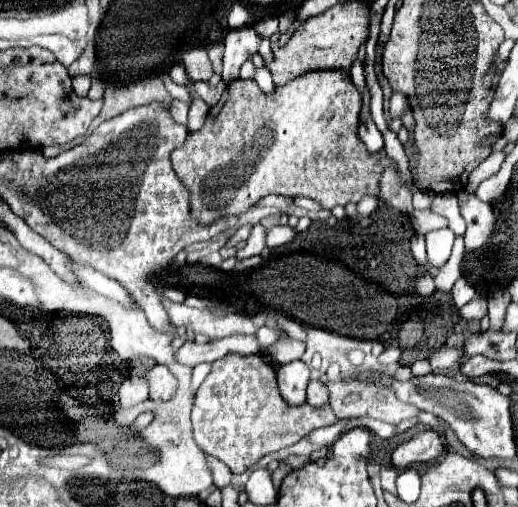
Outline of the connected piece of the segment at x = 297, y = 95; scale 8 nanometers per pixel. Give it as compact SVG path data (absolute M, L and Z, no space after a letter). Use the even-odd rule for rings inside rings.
M320 69L320 71L310 71L306 75L300 75L296 77L294 81L288 81L286 85L280 85L276 87L274 93L264 93L260 91L260 87L256 85L256 81L252 79L236 79L232 83L228 83L226 91L222 93L220 101L208 111L208 117L206 117L206 123L200 131L196 133L188 133L186 141L182 147L174 149L172 151L172 167L176 171L176 175L180 177L180 181L192 189L192 213L194 213L194 219L198 219L200 223L208 225L212 221L216 221L218 217L224 217L224 215L240 215L244 211L248 211L252 205L256 205L262 197L274 193L274 195L284 195L284 197L296 197L296 195L302 195L302 197L308 197L308 199L314 199L320 203L322 209L332 209L336 205L342 205L346 207L348 203L358 203L364 195L372 195L372 197L378 197L380 193L380 177L384 173L386 167L390 167L394 163L394 159L390 159L386 155L386 151L378 151L378 153L370 153L366 149L366 145L362 145L356 137L356 127L358 127L358 109L360 109L360 103L362 103L362 97L360 97L360 91L356 89L356 85L352 83L352 77L350 73L342 71L342 69Z

